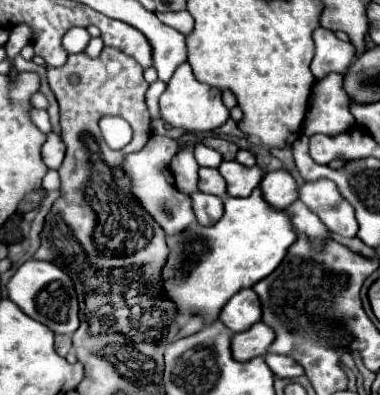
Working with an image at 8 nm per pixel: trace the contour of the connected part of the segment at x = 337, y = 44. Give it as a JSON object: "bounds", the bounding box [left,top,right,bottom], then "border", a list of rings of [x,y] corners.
{"bounds":[312,27,356,81],"border":[[[318,27],[314,31],[314,59],[312,59],[312,75],[316,81],[330,73],[344,75],[356,57],[356,49],[350,43],[340,41],[332,31]]]}

